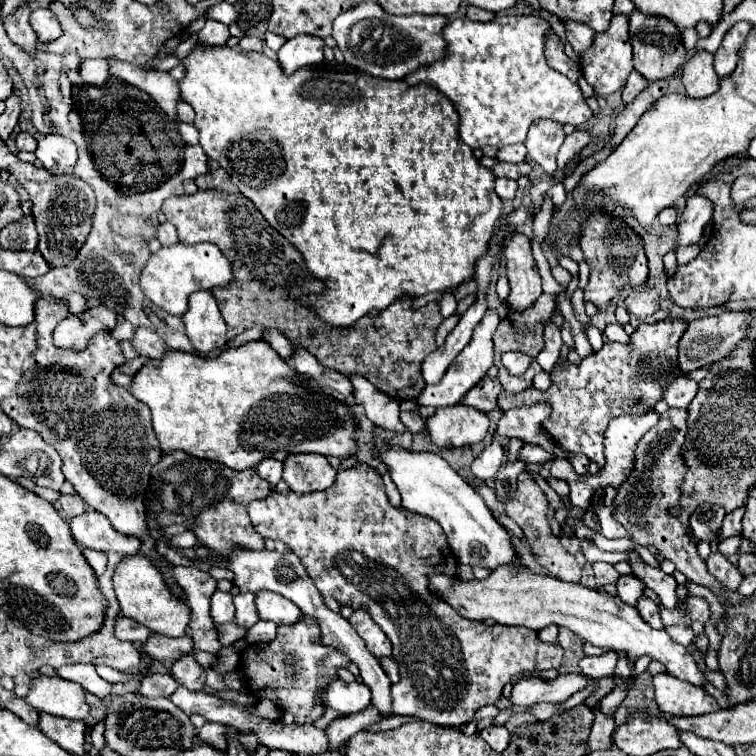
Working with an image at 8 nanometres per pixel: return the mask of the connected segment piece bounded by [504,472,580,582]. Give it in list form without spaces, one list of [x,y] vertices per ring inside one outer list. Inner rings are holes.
[[[522,472],[518,476],[516,496],[512,496],[512,500],[508,504],[504,504],[504,508],[506,508],[506,514],[522,528],[522,532],[530,544],[530,550],[532,550],[532,554],[540,566],[544,566],[552,576],[556,576],[560,580],[580,582],[580,566],[578,566],[576,558],[570,552],[566,552],[566,548],[560,544],[560,540],[550,530],[548,516],[546,516],[548,514],[546,494],[540,490],[540,486],[526,472]]]

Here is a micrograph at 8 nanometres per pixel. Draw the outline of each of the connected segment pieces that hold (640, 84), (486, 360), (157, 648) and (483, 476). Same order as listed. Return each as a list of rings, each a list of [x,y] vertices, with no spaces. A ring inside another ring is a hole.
[[[632,72],[628,76],[628,82],[626,82],[624,90],[622,90],[622,102],[624,104],[630,104],[636,98],[636,94],[642,92],[646,86],[648,86],[648,80],[644,80],[638,72]]]
[[[488,310],[486,316],[482,318],[482,322],[474,328],[474,334],[472,334],[472,340],[464,346],[462,352],[456,354],[454,362],[450,364],[450,368],[446,370],[446,374],[442,376],[442,380],[436,384],[436,386],[426,386],[424,392],[418,396],[418,406],[452,406],[452,404],[458,404],[462,400],[462,396],[472,388],[476,386],[482,376],[488,372],[488,368],[492,366],[492,336],[498,328],[498,314]]]
[[[150,634],[150,638],[142,644],[142,650],[164,664],[172,664],[180,656],[192,652],[192,638],[190,636],[180,636],[180,638],[168,638],[168,636],[156,636]]]
[[[492,442],[484,448],[484,452],[472,462],[472,474],[480,480],[490,480],[496,476],[498,468],[504,462],[504,452],[502,452],[502,444],[500,442]]]

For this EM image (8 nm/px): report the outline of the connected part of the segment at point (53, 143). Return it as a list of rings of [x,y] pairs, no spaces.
[[[44,134],[38,142],[36,158],[54,176],[70,174],[76,164],[76,144],[60,134]]]

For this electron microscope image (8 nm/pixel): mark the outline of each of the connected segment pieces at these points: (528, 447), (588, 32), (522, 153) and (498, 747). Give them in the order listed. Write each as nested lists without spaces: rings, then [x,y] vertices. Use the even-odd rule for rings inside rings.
[[[524,444],[518,452],[518,460],[530,464],[530,462],[536,462],[536,464],[544,464],[550,460],[550,454],[544,452],[540,446],[532,446],[532,444]]]
[[[572,20],[564,22],[566,24],[566,36],[568,36],[568,42],[572,44],[574,52],[578,56],[582,56],[582,52],[586,52],[590,46],[592,46],[592,40],[594,40],[594,34],[592,28],[584,26],[584,24],[576,24]]]
[[[516,144],[516,146],[508,146],[508,148],[500,148],[496,158],[504,160],[504,162],[524,162],[526,160],[526,146]]]
[[[488,726],[484,730],[480,730],[480,736],[492,746],[494,752],[502,752],[508,746],[510,740],[510,732],[506,730],[506,726]]]

